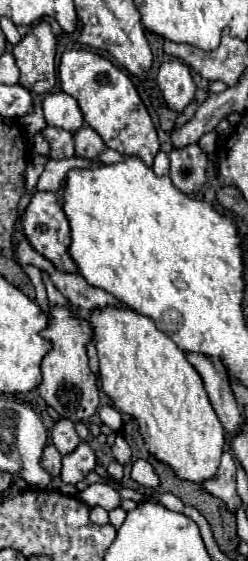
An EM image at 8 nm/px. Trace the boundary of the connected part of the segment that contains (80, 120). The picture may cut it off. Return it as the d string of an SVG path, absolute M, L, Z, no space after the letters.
M58 91L44 95L42 107L44 107L44 119L52 127L60 127L74 133L84 125L84 117L78 107L78 101L68 93Z

